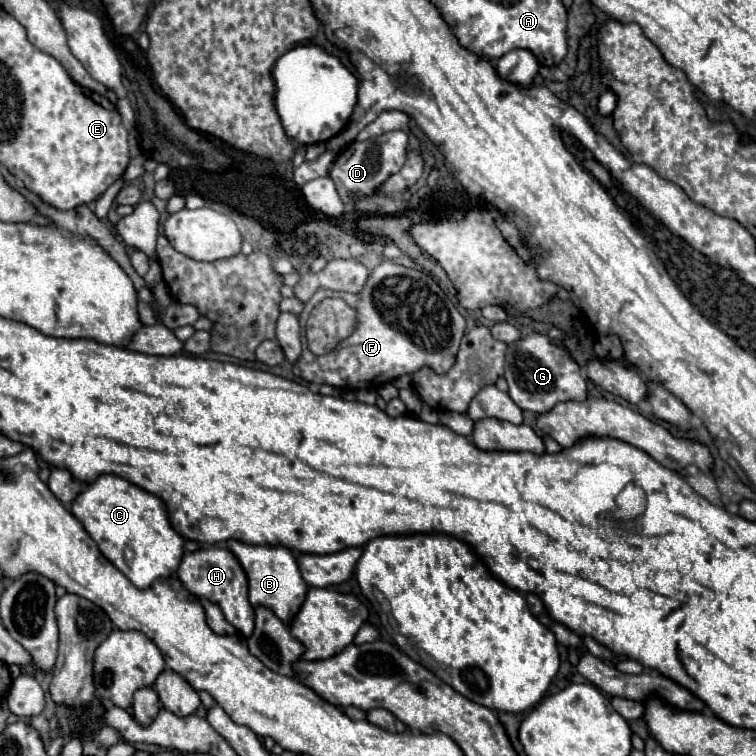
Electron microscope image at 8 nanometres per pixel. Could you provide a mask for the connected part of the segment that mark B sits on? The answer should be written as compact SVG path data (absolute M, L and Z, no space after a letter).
M229 541L229 549L239 559L241 567L249 579L249 603L253 607L267 607L271 609L285 627L291 627L301 603L307 595L307 583L301 577L297 559L287 547L265 547L265 545L247 545L241 541Z

